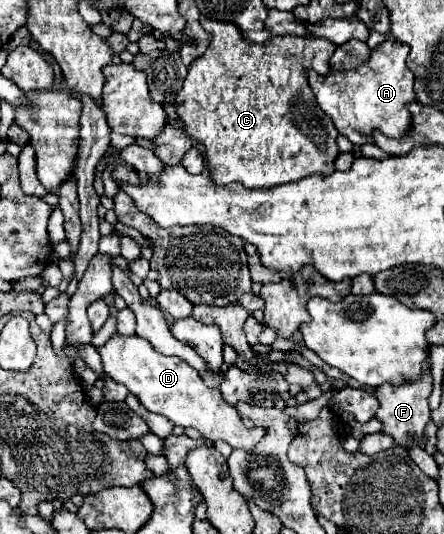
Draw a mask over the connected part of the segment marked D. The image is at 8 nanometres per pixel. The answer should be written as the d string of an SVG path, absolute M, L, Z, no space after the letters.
M113 334L101 348L97 348L97 352L101 354L105 374L113 382L127 386L127 390L135 394L137 400L149 412L161 414L177 426L185 428L191 426L213 442L225 440L233 448L243 448L243 450L251 450L251 446L255 446L255 442L259 442L267 432L263 428L251 428L251 430L245 428L241 416L233 406L229 406L223 400L219 388L205 386L203 378L199 376L197 370L193 370L193 366L189 366L185 360L177 356L159 354L149 340L137 334L135 336Z

